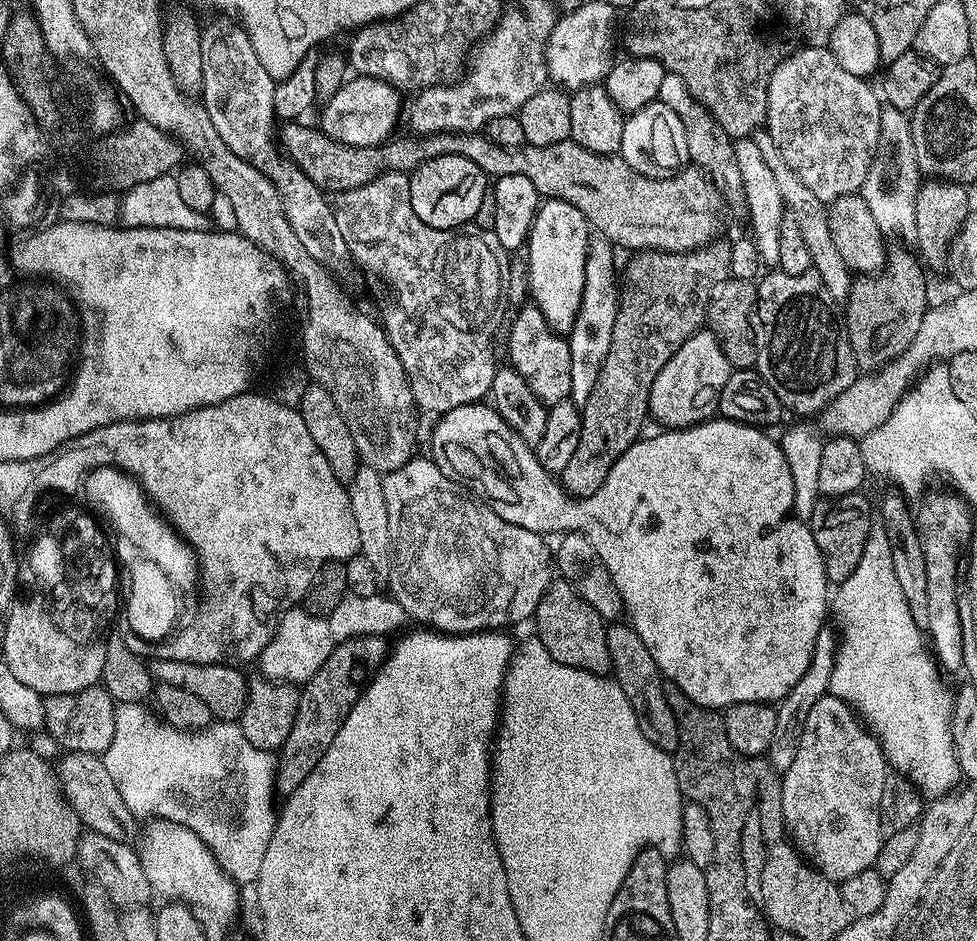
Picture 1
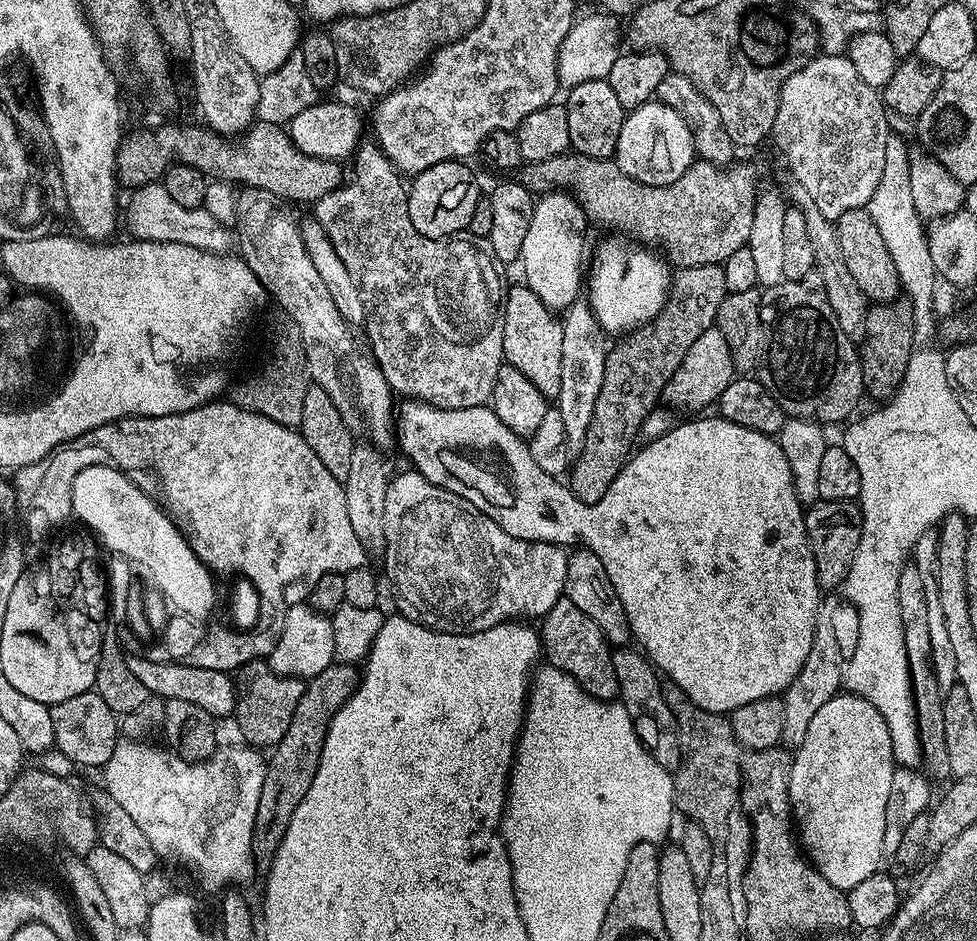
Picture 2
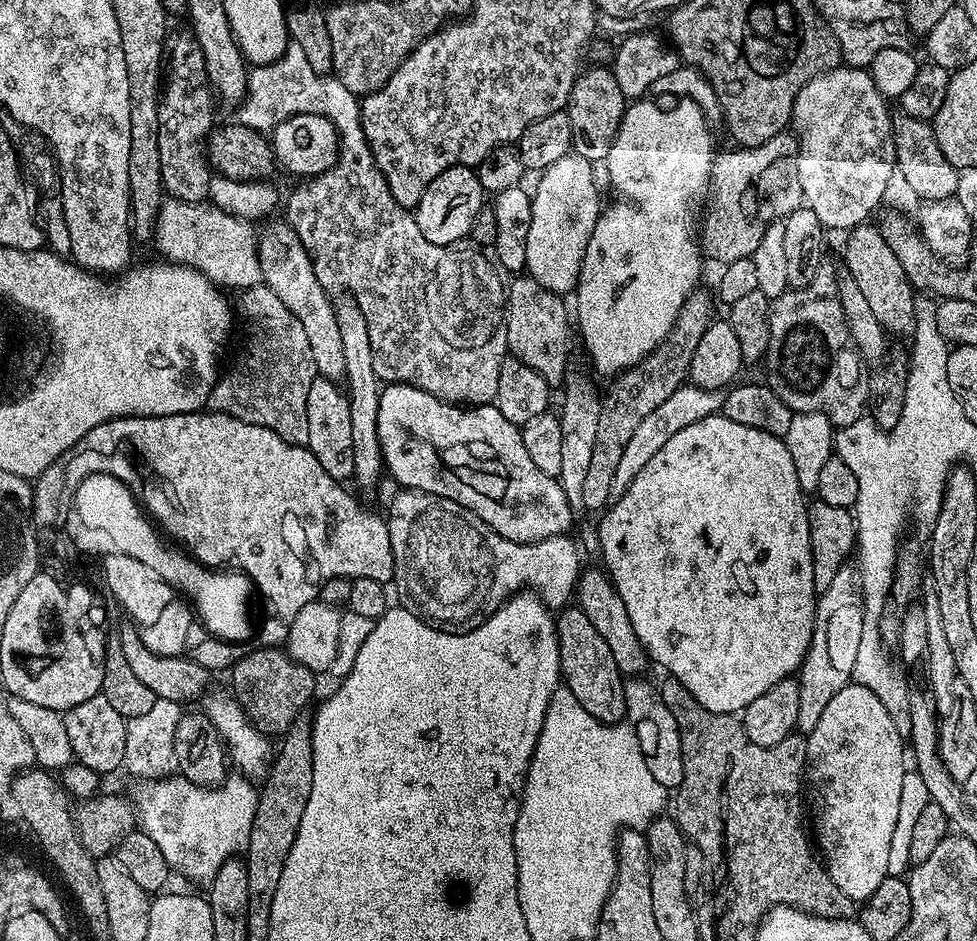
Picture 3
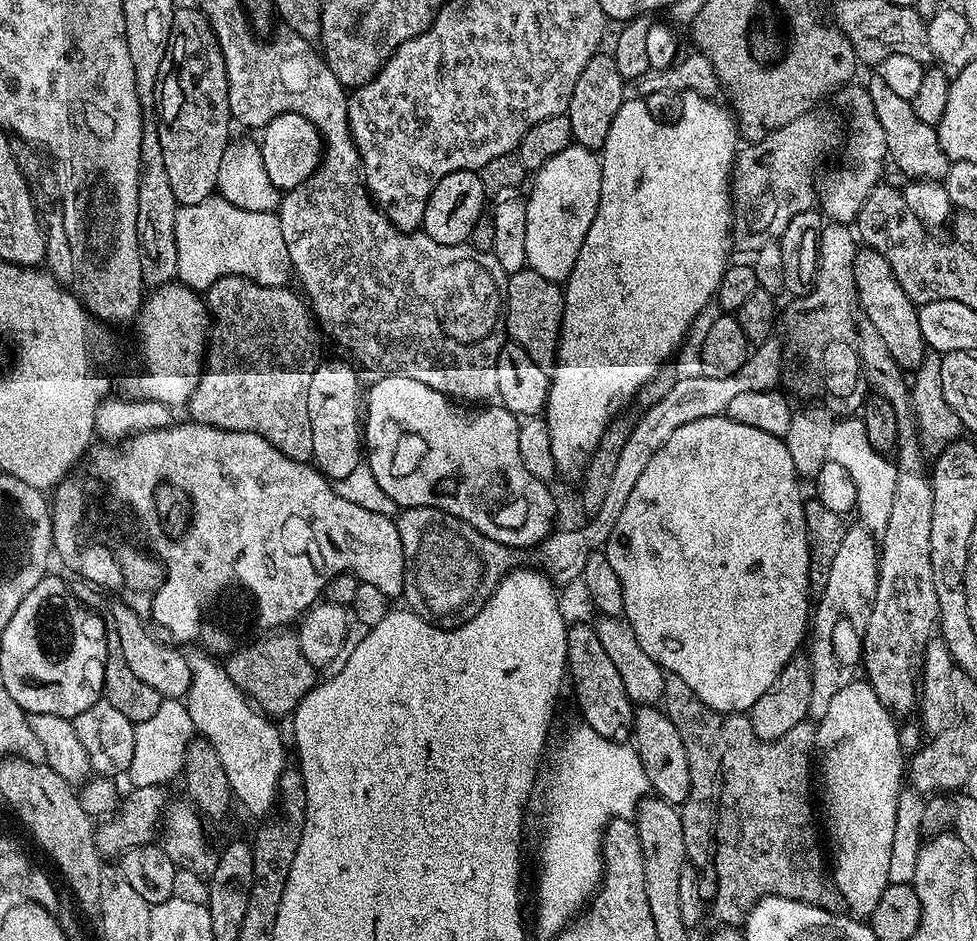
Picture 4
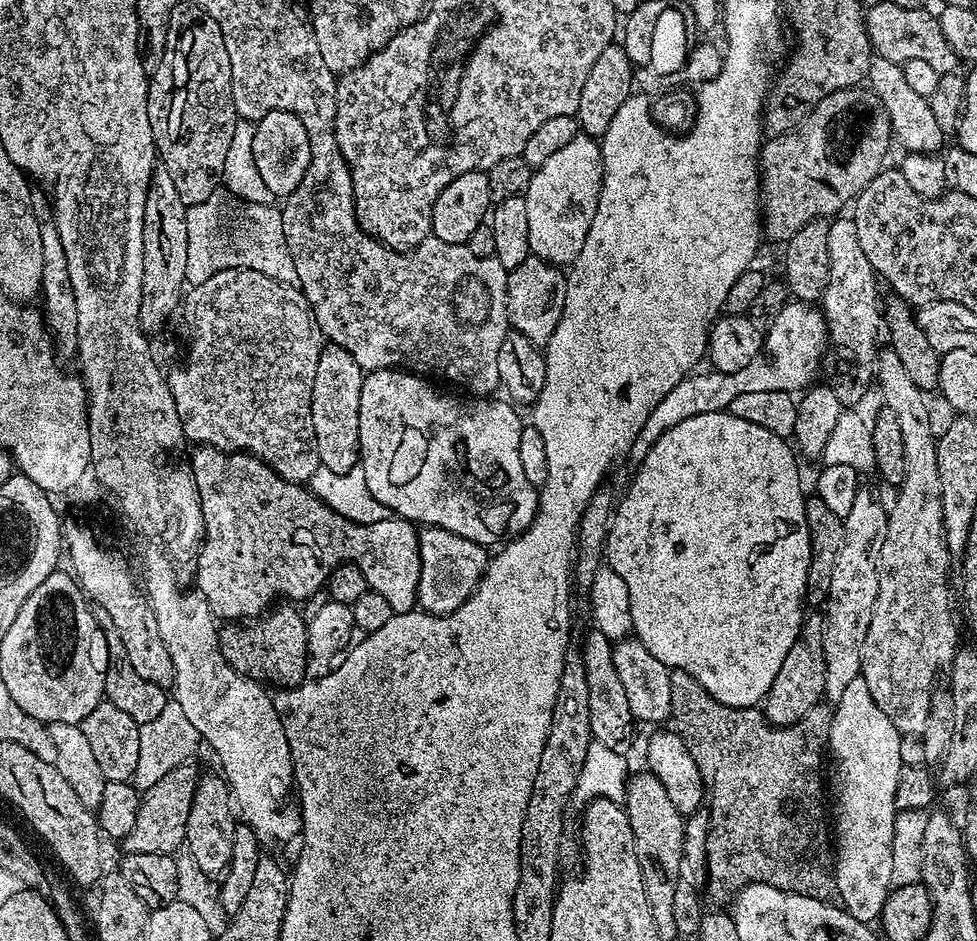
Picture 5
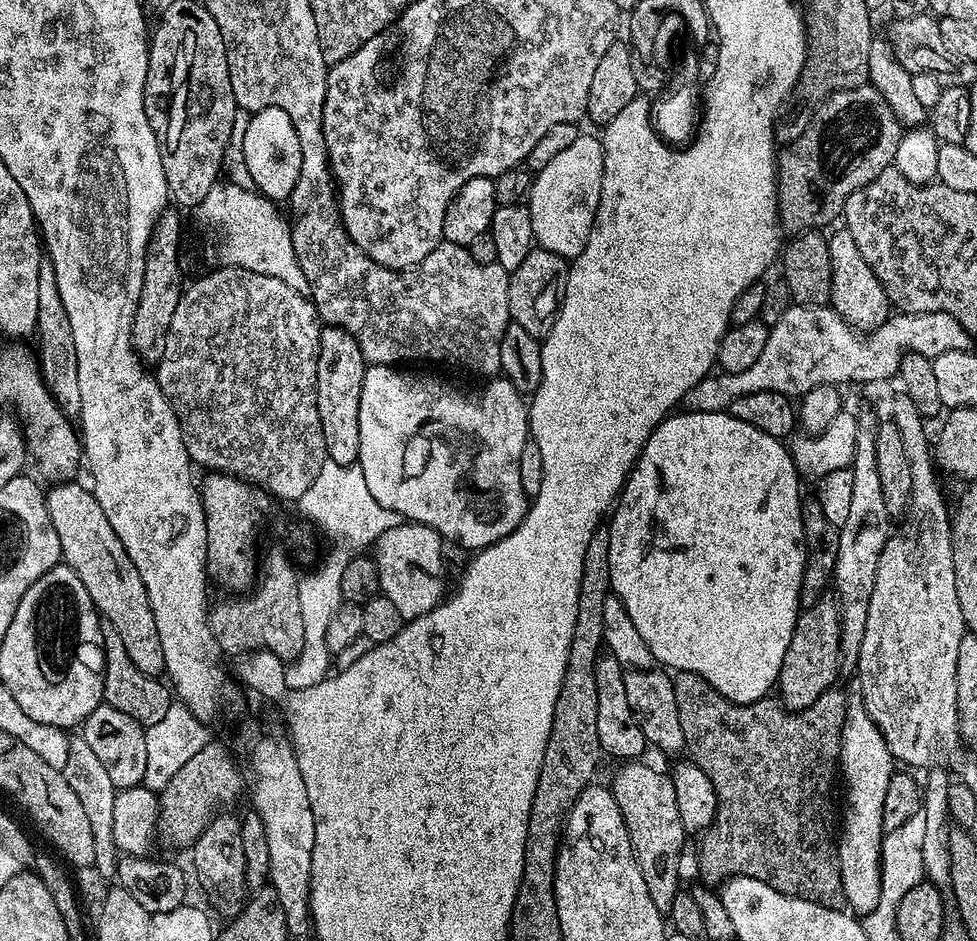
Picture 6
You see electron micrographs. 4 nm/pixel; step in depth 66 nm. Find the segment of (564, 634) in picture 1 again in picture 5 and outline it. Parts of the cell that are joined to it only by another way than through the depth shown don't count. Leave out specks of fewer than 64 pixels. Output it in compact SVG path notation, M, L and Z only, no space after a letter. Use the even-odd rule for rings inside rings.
M588 630L584 636L584 648L579 649L586 666L586 686L590 686L590 730L595 743L610 746L612 752L628 754L638 724L630 714L630 702L626 699L626 690L618 678L618 670L614 670L612 646L613 641L608 640L606 634Z

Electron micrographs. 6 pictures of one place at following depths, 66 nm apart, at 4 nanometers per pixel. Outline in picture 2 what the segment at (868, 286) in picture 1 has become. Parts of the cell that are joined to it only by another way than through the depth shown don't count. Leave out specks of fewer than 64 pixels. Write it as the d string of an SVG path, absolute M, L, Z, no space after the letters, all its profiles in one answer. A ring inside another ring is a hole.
M876 302L869 307L864 323L866 334L862 341L860 362L864 375L864 391L867 399L887 402L900 390L900 383L908 369L908 360L912 357L916 327L912 324L911 311L902 309L896 302Z

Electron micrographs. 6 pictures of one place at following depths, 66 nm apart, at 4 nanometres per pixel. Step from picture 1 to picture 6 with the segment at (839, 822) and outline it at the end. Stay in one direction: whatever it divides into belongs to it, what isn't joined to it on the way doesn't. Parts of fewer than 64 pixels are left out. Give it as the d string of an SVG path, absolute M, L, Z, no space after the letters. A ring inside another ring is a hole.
M849 691L847 697L848 709L840 731L838 757L838 772L841 777L844 775L844 825L840 828L840 836L838 832L836 848L845 905L857 917L862 918L870 914L874 906L878 906L878 894L882 892L880 851L885 834L882 805L890 786L894 761L878 726L874 726L859 691Z

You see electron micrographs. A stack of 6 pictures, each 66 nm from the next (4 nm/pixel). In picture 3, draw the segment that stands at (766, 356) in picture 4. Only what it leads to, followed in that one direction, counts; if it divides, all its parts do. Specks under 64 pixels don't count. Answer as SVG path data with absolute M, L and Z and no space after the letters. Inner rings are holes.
M686 382L674 393L666 398L665 402L649 413L637 429L633 431L633 436L629 439L621 461L618 462L617 472L614 474L613 481L610 482L611 501L617 500L630 486L630 482L637 477L646 463L654 458L658 450L662 448L678 432L686 426L693 425L694 422L701 421L702 418L717 415L724 407L724 392L721 389L698 387L691 382Z

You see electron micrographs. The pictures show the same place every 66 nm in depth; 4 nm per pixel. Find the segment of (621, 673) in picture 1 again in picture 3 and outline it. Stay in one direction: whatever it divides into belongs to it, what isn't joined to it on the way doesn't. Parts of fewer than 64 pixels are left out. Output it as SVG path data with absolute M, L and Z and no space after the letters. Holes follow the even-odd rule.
M628 678L624 681L624 697L626 698L627 723L631 724L638 738L638 746L646 758L646 767L650 774L666 790L676 790L682 782L682 738L678 734L678 722L674 718L670 706L662 702L662 694L655 683L645 678Z

